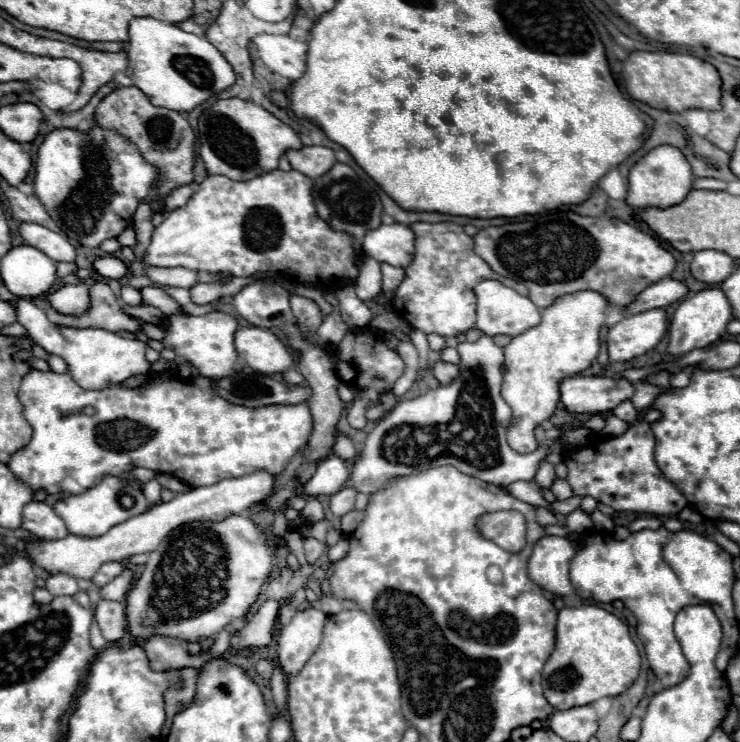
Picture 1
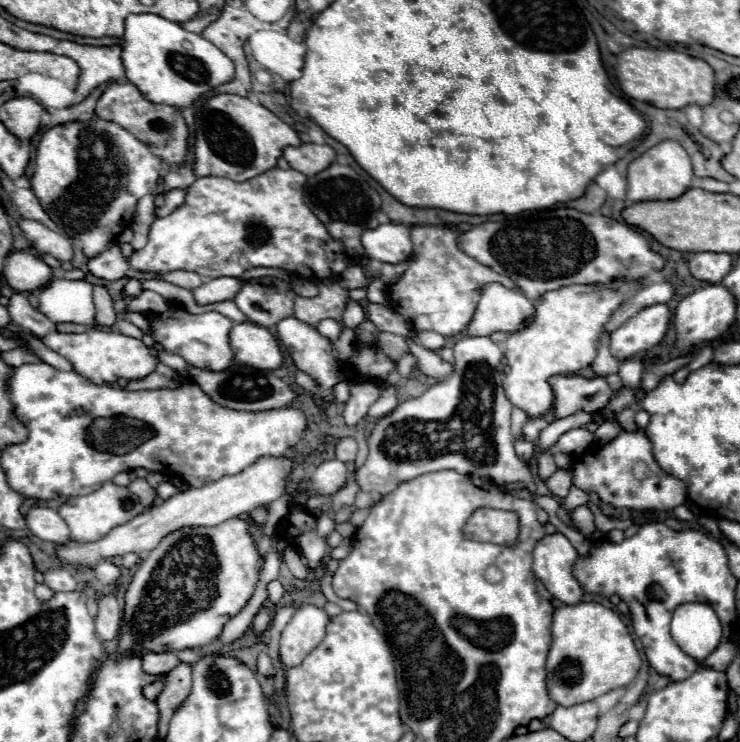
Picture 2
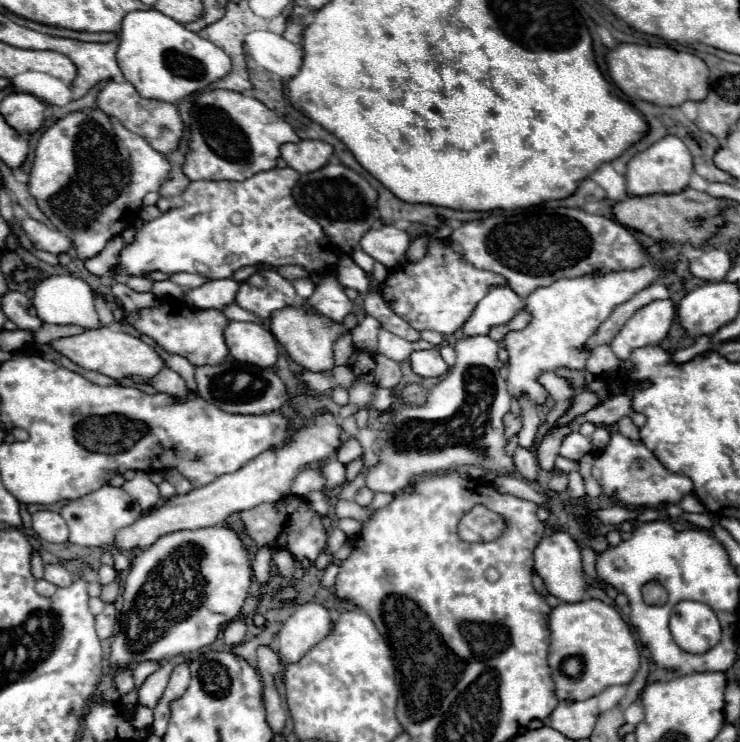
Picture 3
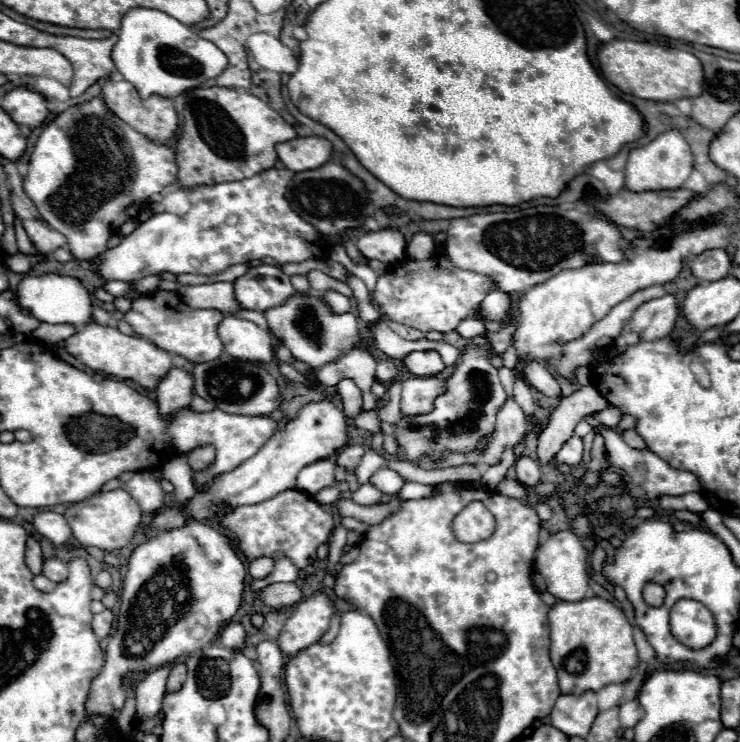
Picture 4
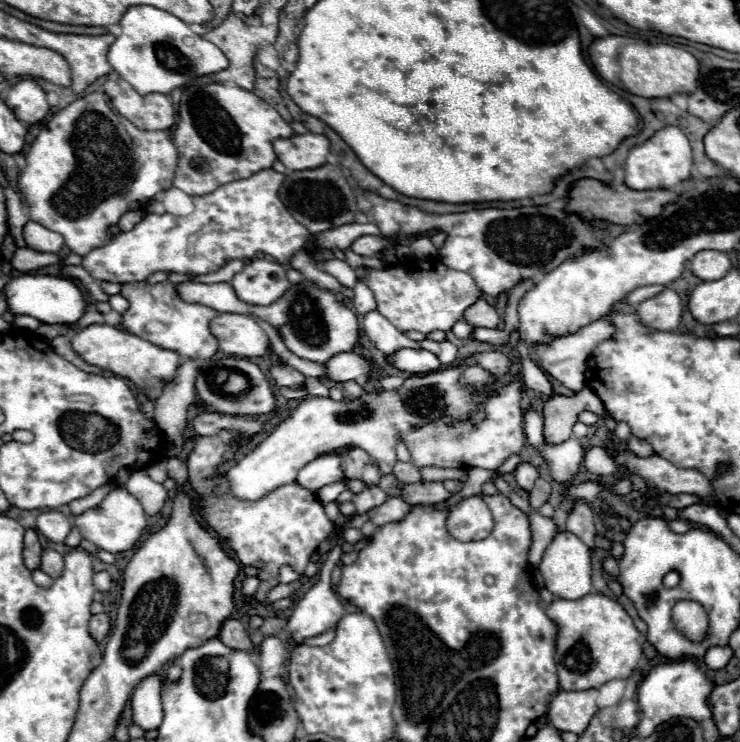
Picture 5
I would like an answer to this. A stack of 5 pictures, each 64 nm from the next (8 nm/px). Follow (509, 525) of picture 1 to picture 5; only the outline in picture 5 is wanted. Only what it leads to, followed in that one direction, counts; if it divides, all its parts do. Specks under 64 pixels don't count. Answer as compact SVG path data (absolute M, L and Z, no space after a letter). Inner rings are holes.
M482 496L460 500L448 514L448 530L460 542L484 540L492 532L492 514Z

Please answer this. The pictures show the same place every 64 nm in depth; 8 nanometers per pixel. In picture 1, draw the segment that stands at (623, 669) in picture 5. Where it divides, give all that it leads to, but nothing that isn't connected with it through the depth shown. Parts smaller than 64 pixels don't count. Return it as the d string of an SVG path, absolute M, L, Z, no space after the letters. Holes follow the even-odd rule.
M596 604L578 608L564 606L558 612L556 648L542 670L544 698L554 710L592 704L604 696L618 696L638 678L640 654L630 638L628 626Z

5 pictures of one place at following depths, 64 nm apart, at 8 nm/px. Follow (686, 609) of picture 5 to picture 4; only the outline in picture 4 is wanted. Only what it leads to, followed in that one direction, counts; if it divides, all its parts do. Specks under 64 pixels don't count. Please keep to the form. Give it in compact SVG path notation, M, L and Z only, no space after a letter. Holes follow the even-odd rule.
M678 600L674 604L674 608L670 612L670 628L672 628L672 634L676 636L676 640L680 640L680 644L688 644L688 648L692 648L692 650L706 648L716 638L716 620L714 620L712 612L708 612L708 608L696 600Z

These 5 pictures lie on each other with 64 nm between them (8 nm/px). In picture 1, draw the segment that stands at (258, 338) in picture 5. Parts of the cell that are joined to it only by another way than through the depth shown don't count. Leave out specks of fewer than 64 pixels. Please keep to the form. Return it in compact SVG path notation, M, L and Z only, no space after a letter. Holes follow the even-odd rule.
M244 326L236 332L236 352L256 372L282 374L298 364L298 358L270 330Z

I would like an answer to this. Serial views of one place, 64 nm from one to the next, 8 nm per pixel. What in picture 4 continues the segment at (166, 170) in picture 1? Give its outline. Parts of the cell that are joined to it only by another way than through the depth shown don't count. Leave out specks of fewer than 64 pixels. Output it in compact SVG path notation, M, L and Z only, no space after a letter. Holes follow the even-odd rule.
M108 80L102 86L102 94L100 96L102 96L102 100L104 100L104 104L108 106L110 112L114 112L116 116L120 116L120 120L124 120L136 132L148 136L152 142L156 142L156 144L168 144L174 138L174 134L178 130L178 114L174 110L174 102L170 98L150 96L150 98L142 100L138 96L136 88L132 84L128 84L126 80L120 80L120 82Z

